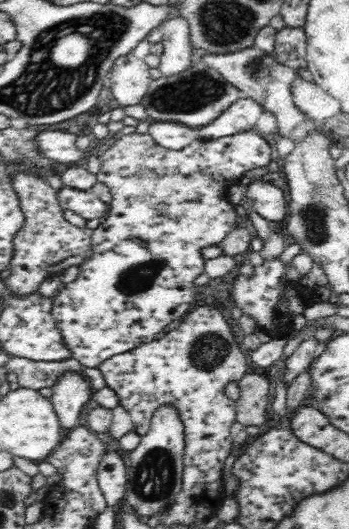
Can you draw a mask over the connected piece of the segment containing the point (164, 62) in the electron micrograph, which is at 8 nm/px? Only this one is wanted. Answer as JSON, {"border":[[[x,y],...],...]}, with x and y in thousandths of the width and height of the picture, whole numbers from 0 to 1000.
{"border":[[[519,32],[473,38],[470,64],[461,81],[467,96],[456,106],[453,132],[464,146],[516,144],[539,129],[550,129],[559,115],[553,89],[542,74],[542,49]]]}

